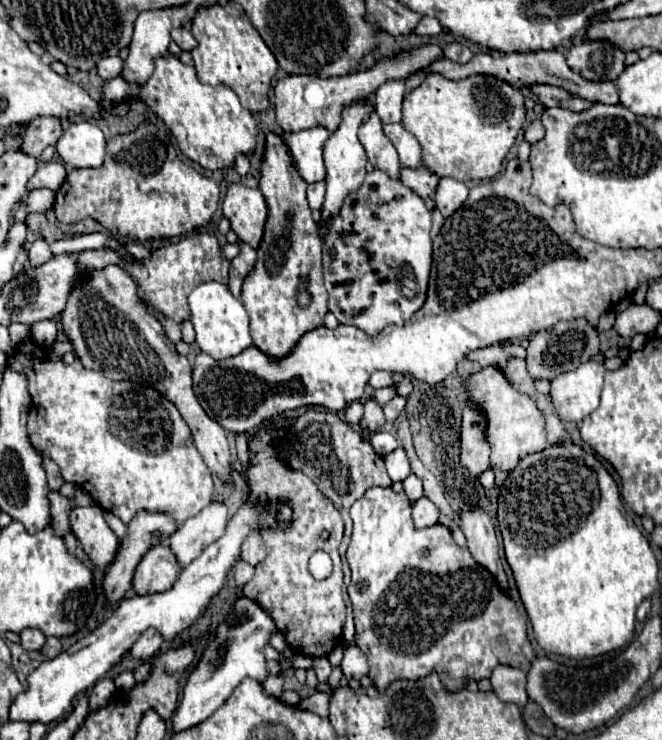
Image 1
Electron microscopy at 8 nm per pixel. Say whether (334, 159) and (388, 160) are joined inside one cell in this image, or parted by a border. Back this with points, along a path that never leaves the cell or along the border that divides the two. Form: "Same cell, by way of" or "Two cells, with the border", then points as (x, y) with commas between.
Two cells, with the border (368, 160), (365, 149), (361, 142), (359, 142), (357, 132), (359, 131), (359, 126), (366, 122), (368, 115), (371, 115), (371, 112), (374, 111)

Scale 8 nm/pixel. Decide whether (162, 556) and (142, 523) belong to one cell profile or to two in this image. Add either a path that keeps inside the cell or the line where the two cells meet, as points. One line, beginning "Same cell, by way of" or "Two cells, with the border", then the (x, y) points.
Two cells, with the border (132, 588), (132, 581), (137, 566), (143, 559), (143, 556), (153, 546), (167, 542)

